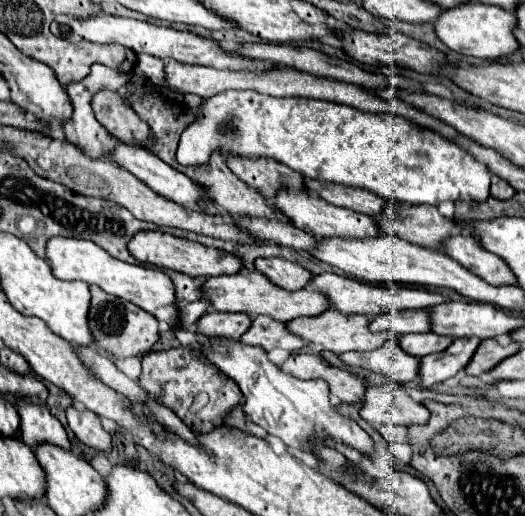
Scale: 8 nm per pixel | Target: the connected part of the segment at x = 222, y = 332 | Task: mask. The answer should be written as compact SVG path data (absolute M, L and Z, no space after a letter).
M206 312L196 322L196 332L210 338L230 338L238 340L242 332L250 326L250 316L246 314L222 314L222 312Z

